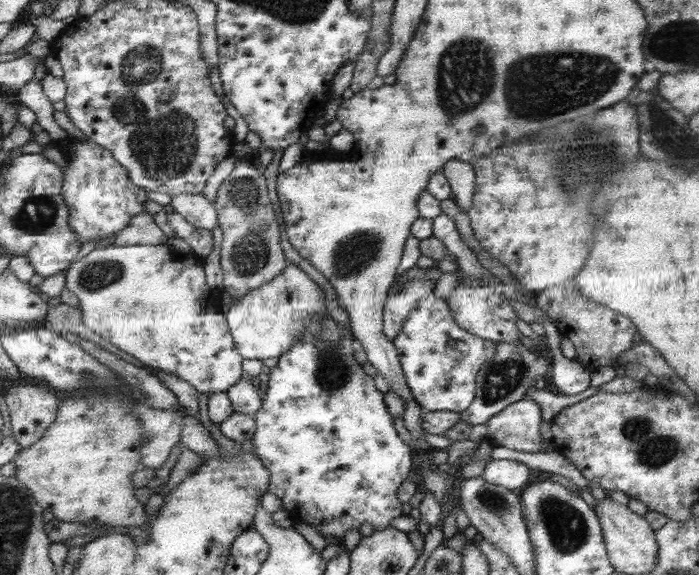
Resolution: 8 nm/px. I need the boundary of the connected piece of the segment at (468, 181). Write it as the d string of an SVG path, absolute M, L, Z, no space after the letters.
M453 159L452 161L445 162L441 171L451 186L453 194L451 199L454 200L466 214L469 214L475 193L476 173L474 172L473 165Z

